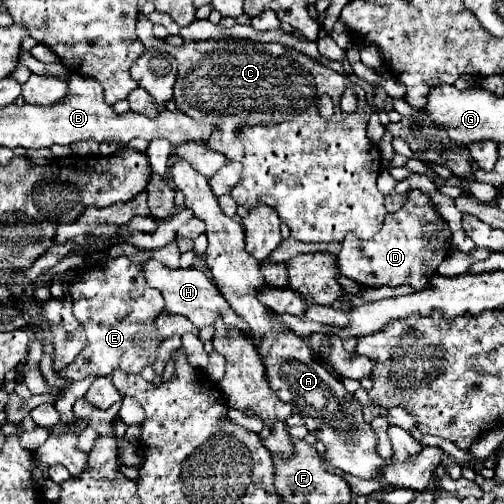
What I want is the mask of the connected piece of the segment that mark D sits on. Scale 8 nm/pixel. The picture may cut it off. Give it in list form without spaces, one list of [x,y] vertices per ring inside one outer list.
[[[413,190],[397,214],[387,214],[381,230],[371,240],[359,240],[349,234],[343,240],[343,248],[339,252],[341,274],[369,288],[379,286],[413,286],[415,290],[425,288],[425,276],[437,274],[437,266],[443,262],[445,252],[429,252],[425,240],[421,238],[423,222],[441,224],[441,216],[433,210],[431,200],[421,190]]]

